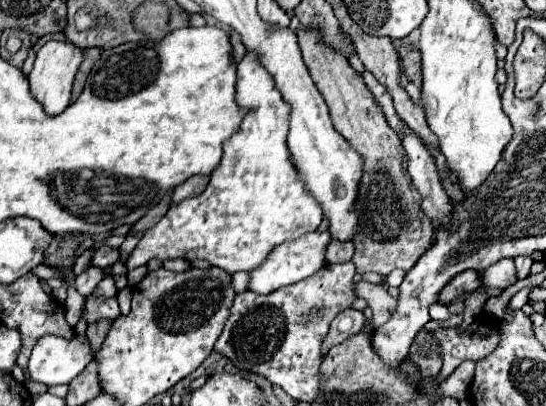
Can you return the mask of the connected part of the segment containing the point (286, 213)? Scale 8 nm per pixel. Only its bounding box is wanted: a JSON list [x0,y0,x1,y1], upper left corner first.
[125,53,323,273]

